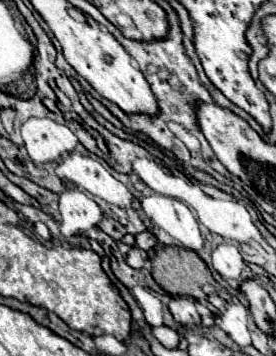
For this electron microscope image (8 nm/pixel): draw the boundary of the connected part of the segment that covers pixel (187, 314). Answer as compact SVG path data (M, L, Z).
M173 297L169 303L169 311L173 319L181 325L199 325L201 317L195 307L195 299L191 297Z

